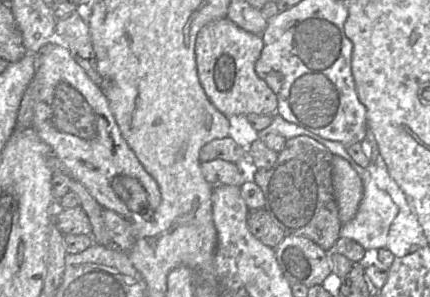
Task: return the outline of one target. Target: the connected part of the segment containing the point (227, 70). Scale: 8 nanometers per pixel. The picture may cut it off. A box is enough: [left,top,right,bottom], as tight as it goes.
[195,17,277,118]

